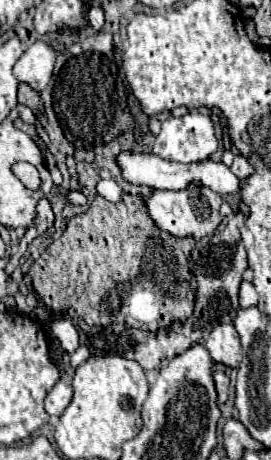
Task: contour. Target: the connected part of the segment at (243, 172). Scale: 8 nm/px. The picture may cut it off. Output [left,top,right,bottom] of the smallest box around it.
[230,154,254,180]

